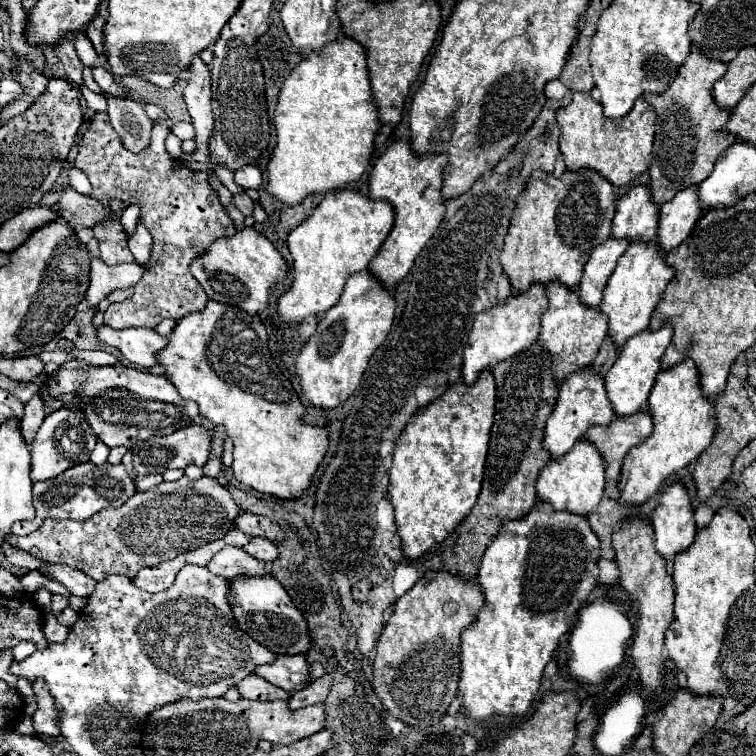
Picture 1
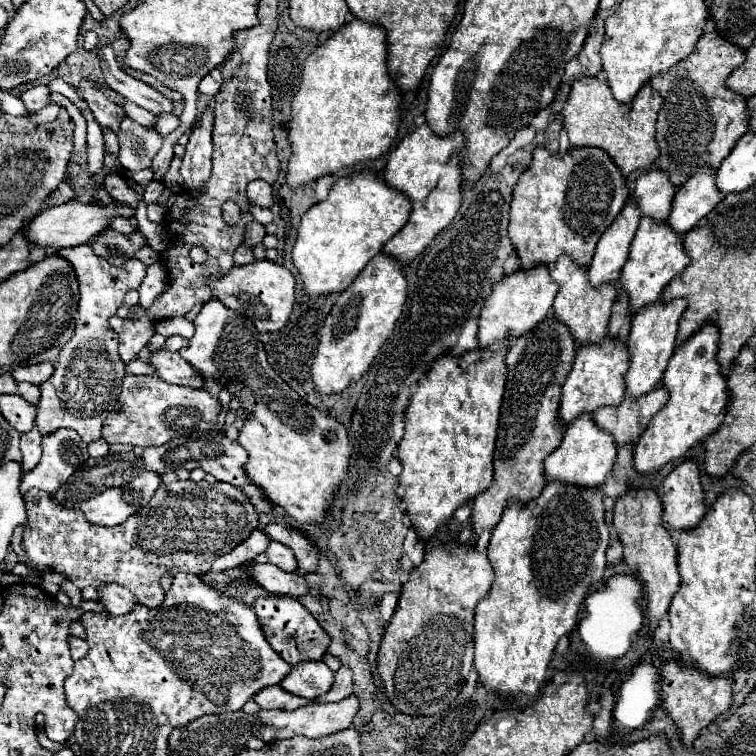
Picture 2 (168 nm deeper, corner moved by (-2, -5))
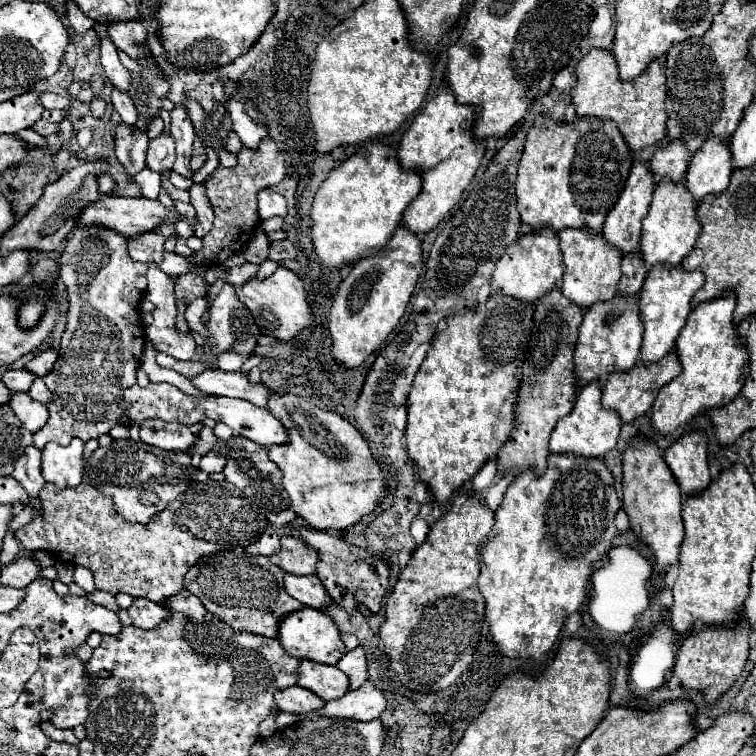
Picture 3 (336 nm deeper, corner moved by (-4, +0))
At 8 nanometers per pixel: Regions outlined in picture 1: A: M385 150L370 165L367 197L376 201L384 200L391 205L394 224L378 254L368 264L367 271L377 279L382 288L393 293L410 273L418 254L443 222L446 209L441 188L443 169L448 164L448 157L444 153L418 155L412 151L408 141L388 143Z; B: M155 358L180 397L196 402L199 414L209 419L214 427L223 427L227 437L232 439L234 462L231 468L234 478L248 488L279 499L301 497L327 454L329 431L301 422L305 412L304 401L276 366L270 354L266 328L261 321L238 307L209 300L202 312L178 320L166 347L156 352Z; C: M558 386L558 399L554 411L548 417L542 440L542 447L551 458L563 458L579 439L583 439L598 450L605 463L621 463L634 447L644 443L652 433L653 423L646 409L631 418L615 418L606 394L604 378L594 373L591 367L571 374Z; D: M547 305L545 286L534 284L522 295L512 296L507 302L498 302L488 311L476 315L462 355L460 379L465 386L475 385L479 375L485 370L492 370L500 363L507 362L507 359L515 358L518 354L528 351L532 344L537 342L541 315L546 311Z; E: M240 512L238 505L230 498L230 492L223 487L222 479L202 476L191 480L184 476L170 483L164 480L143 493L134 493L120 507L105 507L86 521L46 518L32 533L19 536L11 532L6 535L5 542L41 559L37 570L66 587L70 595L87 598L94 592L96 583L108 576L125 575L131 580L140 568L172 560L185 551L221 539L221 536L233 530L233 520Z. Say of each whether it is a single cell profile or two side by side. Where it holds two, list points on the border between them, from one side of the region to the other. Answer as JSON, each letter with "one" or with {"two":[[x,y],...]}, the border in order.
{"A":"one","B":"one","C":{"two":[[615,418],[602,428],[598,425],[593,425],[583,435],[583,438]]},"D":"one","E":{"two":[[41,560],[47,559],[68,564],[82,570],[96,582]]}}

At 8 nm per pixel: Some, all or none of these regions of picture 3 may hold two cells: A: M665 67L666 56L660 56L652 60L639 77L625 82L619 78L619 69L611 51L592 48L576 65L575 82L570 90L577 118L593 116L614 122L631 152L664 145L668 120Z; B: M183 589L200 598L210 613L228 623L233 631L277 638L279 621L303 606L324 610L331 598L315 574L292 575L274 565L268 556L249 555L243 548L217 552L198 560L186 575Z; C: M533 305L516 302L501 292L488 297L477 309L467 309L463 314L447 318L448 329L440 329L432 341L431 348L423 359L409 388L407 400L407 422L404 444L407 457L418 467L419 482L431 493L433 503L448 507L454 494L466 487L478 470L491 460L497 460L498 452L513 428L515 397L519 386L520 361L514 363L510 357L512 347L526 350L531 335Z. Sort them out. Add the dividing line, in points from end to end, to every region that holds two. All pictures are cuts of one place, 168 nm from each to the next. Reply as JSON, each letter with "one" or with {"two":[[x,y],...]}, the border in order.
{"A":"one","B":{"two":[[285,573],[282,578],[284,589],[303,605]]},"C":"one"}

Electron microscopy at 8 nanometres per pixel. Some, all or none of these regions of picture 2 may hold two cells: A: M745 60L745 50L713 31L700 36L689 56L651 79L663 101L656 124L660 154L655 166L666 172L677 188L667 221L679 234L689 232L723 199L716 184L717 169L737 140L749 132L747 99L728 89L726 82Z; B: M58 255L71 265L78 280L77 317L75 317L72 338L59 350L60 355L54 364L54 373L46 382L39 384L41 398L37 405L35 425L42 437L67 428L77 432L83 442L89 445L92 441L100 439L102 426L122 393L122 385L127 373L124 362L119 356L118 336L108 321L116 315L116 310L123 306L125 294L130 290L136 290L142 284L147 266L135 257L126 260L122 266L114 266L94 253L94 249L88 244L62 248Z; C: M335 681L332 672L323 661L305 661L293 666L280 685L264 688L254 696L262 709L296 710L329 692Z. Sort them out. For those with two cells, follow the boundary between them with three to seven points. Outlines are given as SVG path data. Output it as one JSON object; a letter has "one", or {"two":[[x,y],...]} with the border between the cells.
{"A":{"two":[[716,169],[710,165],[702,165],[677,189]]},"B":"one","C":{"two":[[279,686],[295,695],[311,700]]}}

